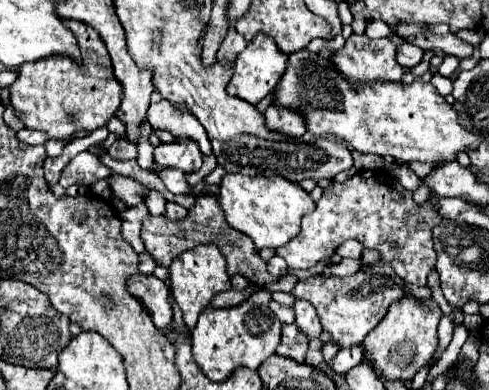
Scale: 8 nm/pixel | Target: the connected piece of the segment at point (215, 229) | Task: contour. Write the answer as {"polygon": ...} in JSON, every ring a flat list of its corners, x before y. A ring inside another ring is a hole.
{"polygon":[[201,194,197,196,197,202,193,208,189,208,189,214,183,220,169,220,165,216,147,216,143,220,143,228,141,228,141,238,145,242,147,252,155,258,157,264,161,266,169,266,181,252,191,250,199,244,207,244,207,242,215,242,217,248,223,252,223,256,227,258,227,272,229,276,243,276,249,280,249,284,253,286,265,286,265,284,273,284,275,278,269,274,267,270,267,262,259,256,257,248,253,246,253,240,247,234,241,234,239,230,233,230,233,226,229,226,229,222,225,222,225,212,221,210,217,198,213,194]]}

